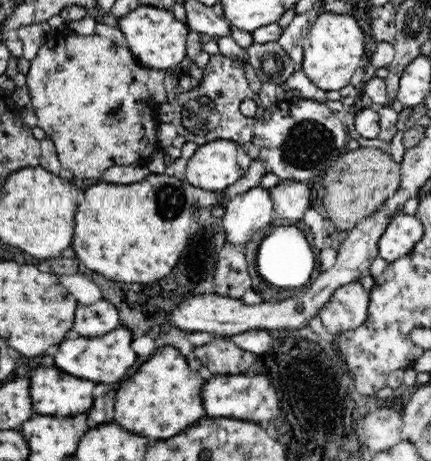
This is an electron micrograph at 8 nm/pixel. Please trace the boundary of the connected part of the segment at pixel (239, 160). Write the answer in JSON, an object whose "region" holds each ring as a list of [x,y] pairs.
{"region":[[[211,140],[187,160],[185,180],[210,192],[225,190],[244,176],[252,159],[242,146],[230,140]]]}

